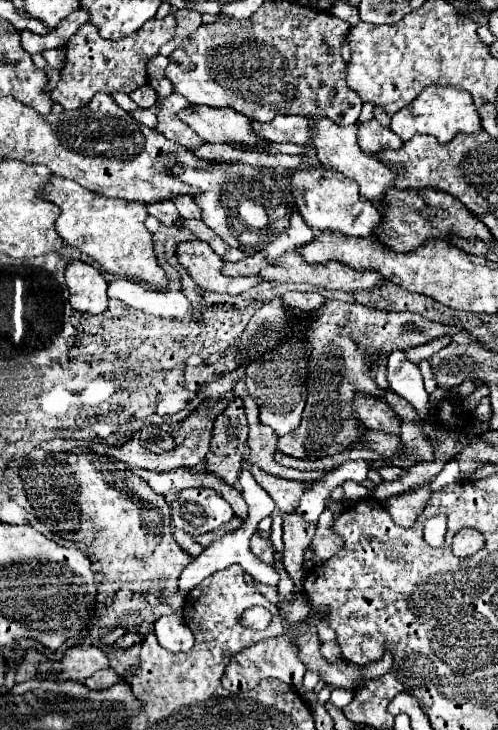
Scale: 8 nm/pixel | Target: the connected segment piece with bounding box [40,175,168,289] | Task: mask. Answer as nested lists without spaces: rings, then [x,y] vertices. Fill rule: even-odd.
[[[52,175],[50,183],[44,189],[40,189],[40,195],[44,199],[48,199],[50,203],[54,203],[54,205],[60,207],[60,217],[56,219],[56,231],[58,231],[58,235],[70,247],[76,247],[82,253],[86,253],[88,257],[92,257],[94,261],[98,261],[100,267],[106,273],[116,275],[116,277],[124,277],[126,275],[128,279],[130,277],[132,279],[140,279],[140,281],[146,281],[146,283],[150,283],[152,287],[158,287],[158,289],[162,289],[162,287],[168,285],[166,273],[158,265],[154,249],[152,249],[152,233],[144,227],[144,219],[148,217],[148,211],[146,211],[146,205],[142,201],[110,199],[110,197],[104,197],[104,195],[94,193],[90,189],[84,189],[80,183],[76,183],[72,179],[64,179],[64,177],[56,177],[56,175]]]

